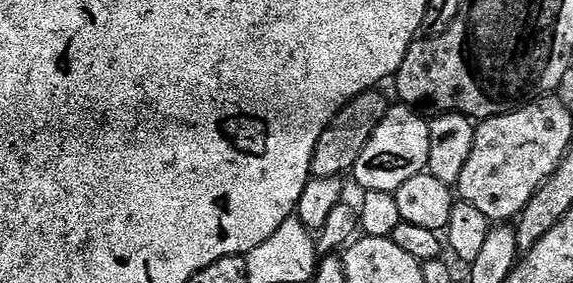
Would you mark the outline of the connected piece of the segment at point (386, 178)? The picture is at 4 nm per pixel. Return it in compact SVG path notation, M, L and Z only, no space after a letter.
M407 106L388 107L385 118L373 130L373 138L361 150L361 158L357 158L353 169L353 177L360 184L360 189L372 192L396 192L409 178L427 171L429 162L429 130L430 123L418 116L418 111Z

